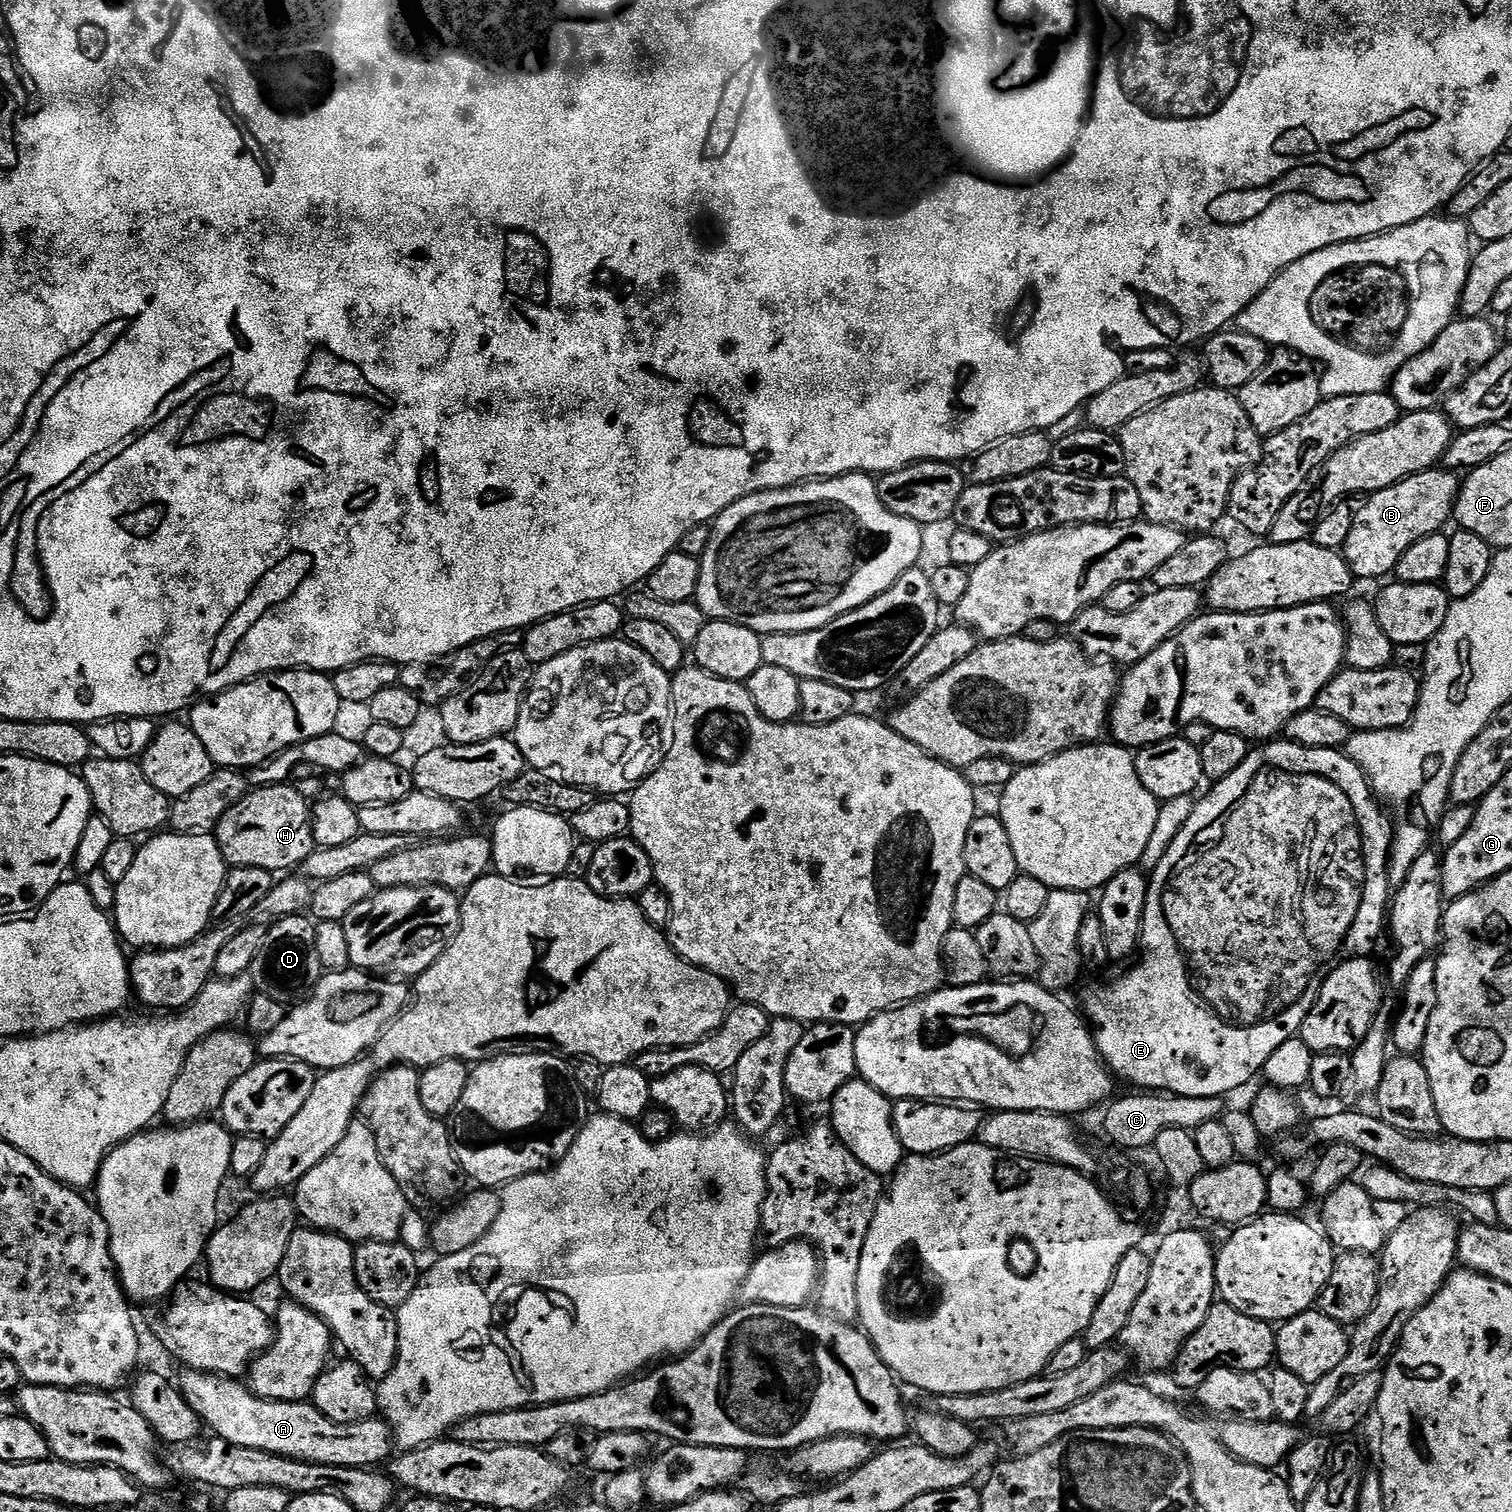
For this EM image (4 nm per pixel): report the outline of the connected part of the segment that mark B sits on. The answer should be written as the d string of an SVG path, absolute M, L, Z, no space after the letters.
M1429 470L1408 476L1386 490L1378 490L1357 507L1354 527L1342 549L1344 561L1350 566L1353 577L1376 580L1379 576L1391 577L1398 566L1398 558L1422 538L1441 531L1447 520L1453 519L1456 499L1462 480L1455 472Z

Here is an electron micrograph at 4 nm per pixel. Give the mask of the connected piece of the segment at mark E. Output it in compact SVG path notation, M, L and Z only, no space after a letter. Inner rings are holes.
M1264 760L1264 764L1260 764L1260 772L1256 772L1256 776L1252 776L1252 780L1248 780L1248 788L1244 788L1244 792L1240 792L1240 800L1236 800L1236 804L1232 804L1232 808L1228 808L1228 812L1224 812L1224 820L1192 820L1186 818L1186 826L1182 826L1178 838L1174 838L1174 842L1170 842L1170 850L1166 850L1162 862L1158 862L1158 866L1151 869L1150 872L1148 897L1146 898L1146 910L1144 911L1144 925L1140 931L1140 942L1138 945L1139 951L1141 953L1144 951L1144 961L1141 964L1134 965L1125 976L1118 977L1113 984L1100 984L1097 988L1090 989L1084 996L1082 1012L1090 1025L1091 1031L1094 1033L1096 1049L1100 1051L1100 1057L1104 1059L1105 1064L1119 1079L1121 1076L1122 1079L1129 1080L1132 1084L1137 1084L1140 1087L1137 1089L1155 1090L1157 1093L1171 1094L1176 1097L1227 1097L1235 1088L1240 1088L1243 1084L1250 1083L1255 1076L1259 1077L1264 1064L1270 1058L1270 1054L1274 1054L1274 1050L1278 1050L1278 1046L1282 1046L1282 1042L1293 1039L1299 1033L1306 1014L1310 1014L1310 1010L1316 1001L1316 995L1320 993L1320 987L1324 985L1324 979L1343 960L1350 960L1354 956L1367 957L1369 955L1368 951L1375 946L1376 939L1380 936L1380 931L1385 931L1386 913L1390 907L1388 858L1391 846L1392 836L1390 835L1389 813L1386 811L1385 805L1378 799L1376 793L1368 787L1368 780L1365 777L1362 777L1360 780L1344 780L1344 788L1340 788L1340 784L1336 784L1336 780L1332 780L1332 776L1324 776L1324 772L1292 772L1292 768L1276 768L1276 764L1268 764L1268 760ZM1352 788L1360 788L1360 796L1352 796Z

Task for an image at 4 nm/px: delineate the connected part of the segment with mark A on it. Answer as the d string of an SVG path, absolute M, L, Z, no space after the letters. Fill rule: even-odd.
M184 1368L181 1373L178 1387L184 1401L207 1427L209 1424L213 1428L211 1431L215 1435L226 1442L234 1442L236 1446L250 1446L254 1450L266 1450L270 1454L305 1460L311 1464L347 1468L375 1469L393 1455L392 1427L383 1418L349 1424L334 1422L311 1402L264 1400L247 1383L231 1376L215 1376L193 1368Z

